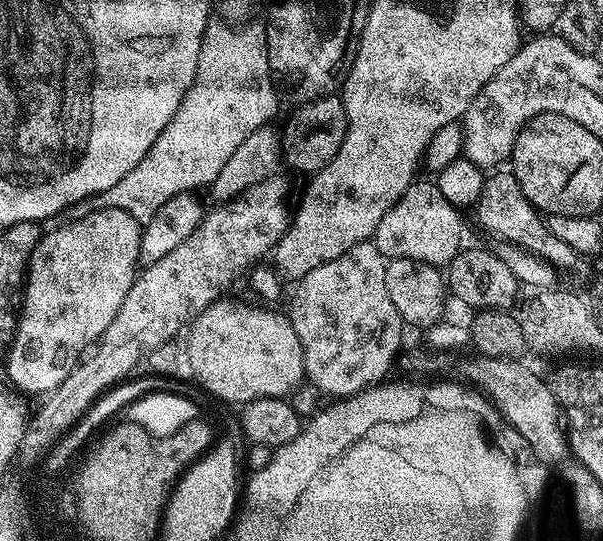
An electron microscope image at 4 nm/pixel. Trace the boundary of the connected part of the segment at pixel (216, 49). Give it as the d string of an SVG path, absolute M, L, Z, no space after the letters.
M210 21L209 27L205 29L203 44L199 48L199 68L195 72L195 80L187 96L183 96L183 104L179 104L175 116L159 134L159 140L150 148L147 156L143 156L143 160L139 160L139 164L135 164L135 168L131 168L131 172L127 172L127 176L123 176L123 180L119 180L115 188L107 188L107 192L96 194L93 198L84 198L82 202L69 206L63 213L45 219L44 232L55 232L55 228L59 228L64 222L74 222L77 218L107 208L119 208L144 224L173 196L200 191L200 186L201 189L209 187L215 176L219 176L223 164L227 164L228 158L235 153L235 148L239 148L239 144L243 144L243 140L247 140L251 132L274 121L272 118L277 110L276 93L278 91L275 89L275 79L267 56L264 25L260 21L249 22L246 26L228 26L225 22Z

